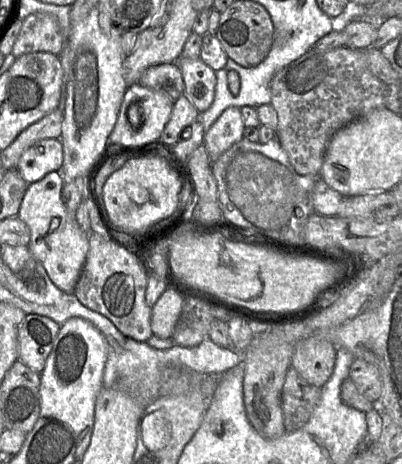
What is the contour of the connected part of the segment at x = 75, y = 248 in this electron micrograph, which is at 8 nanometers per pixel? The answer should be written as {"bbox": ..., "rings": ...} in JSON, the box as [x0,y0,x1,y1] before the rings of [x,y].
{"bbox":[17,171,89,293],"rings":[[[52,171],[29,184],[17,216],[30,229],[28,248],[35,260],[42,263],[59,289],[73,293],[88,254],[89,235],[79,227],[76,217],[67,212],[62,199],[63,185],[61,171]]]}

